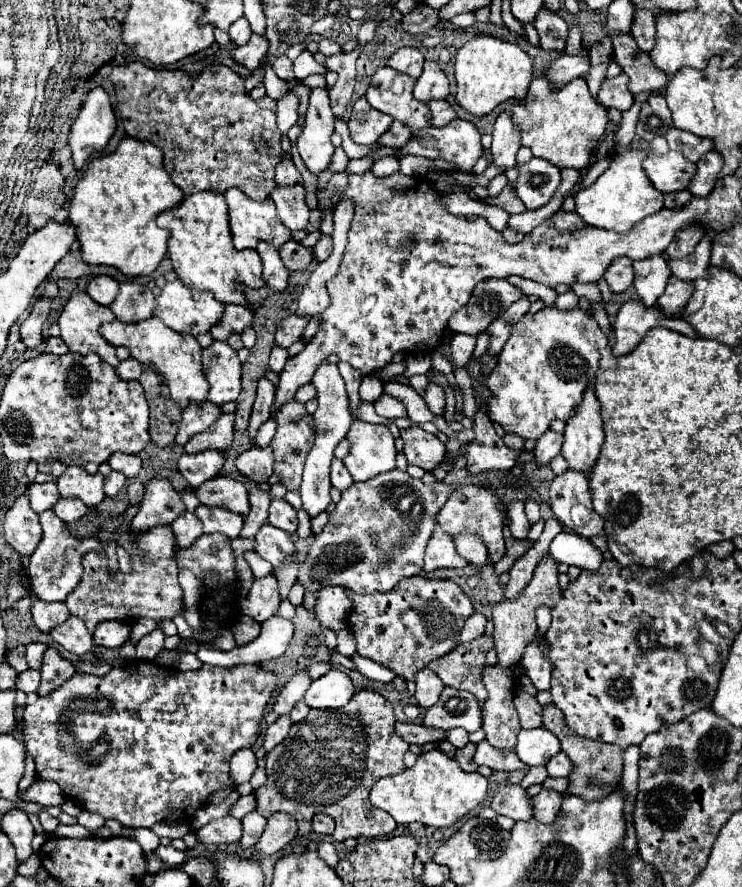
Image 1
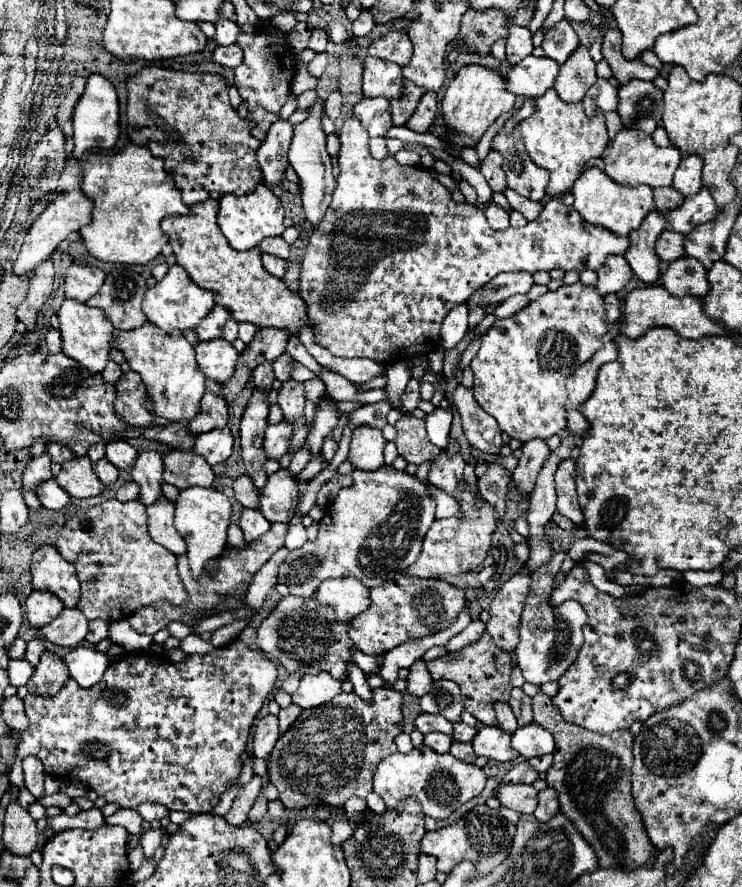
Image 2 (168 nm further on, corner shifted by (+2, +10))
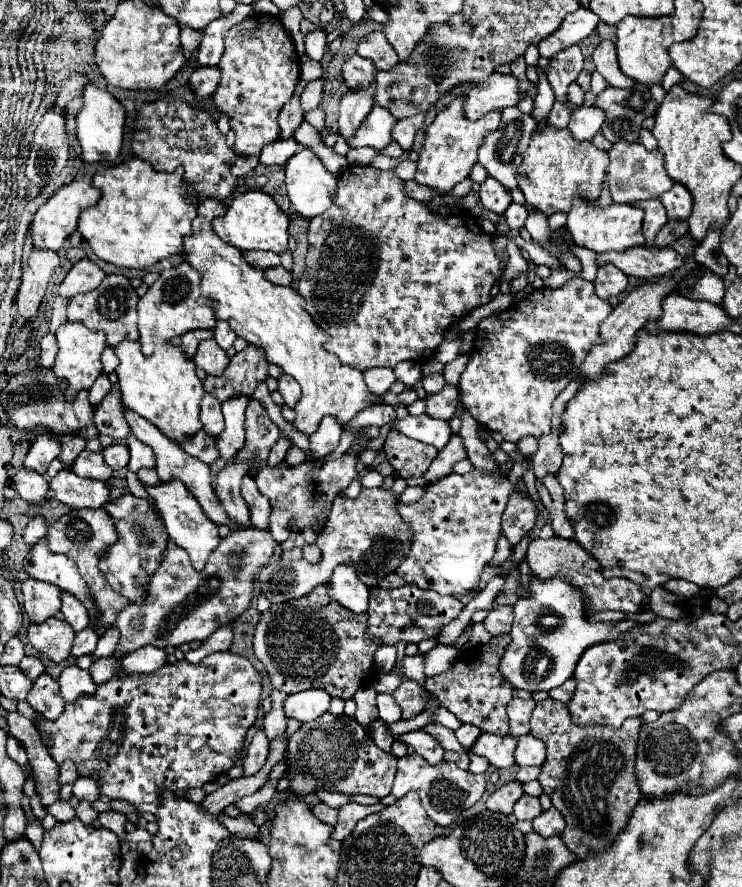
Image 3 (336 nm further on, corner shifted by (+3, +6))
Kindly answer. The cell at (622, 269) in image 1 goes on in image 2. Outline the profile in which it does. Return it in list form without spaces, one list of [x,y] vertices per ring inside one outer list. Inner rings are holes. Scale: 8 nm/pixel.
[[[608,256],[598,274],[598,294],[606,296],[610,292],[620,292],[632,278],[632,270],[624,256]]]

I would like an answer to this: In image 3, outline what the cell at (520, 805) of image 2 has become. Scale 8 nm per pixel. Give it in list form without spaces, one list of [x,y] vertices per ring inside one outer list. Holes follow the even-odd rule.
[[[523,794],[517,800],[515,810],[513,810],[513,814],[517,816],[517,820],[533,820],[541,812],[543,812],[543,808],[539,804],[539,798],[533,798],[533,796],[527,796],[527,794]]]

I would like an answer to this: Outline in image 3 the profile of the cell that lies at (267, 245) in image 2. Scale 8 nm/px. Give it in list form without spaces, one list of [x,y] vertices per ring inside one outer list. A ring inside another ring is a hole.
[[[243,252],[245,256],[245,262],[259,268],[259,270],[267,270],[267,268],[273,268],[273,266],[279,266],[281,260],[277,254],[273,252]]]

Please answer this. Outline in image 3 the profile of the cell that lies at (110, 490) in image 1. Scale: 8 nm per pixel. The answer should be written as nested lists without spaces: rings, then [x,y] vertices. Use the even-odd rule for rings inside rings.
[[[83,450],[77,456],[77,460],[73,462],[73,472],[77,476],[81,476],[81,478],[93,478],[93,480],[109,482],[113,470],[103,462],[103,454],[101,452]]]

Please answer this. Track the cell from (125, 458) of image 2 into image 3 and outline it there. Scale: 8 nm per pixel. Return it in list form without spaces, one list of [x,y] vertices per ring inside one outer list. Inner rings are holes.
[[[113,444],[113,446],[105,448],[103,456],[105,456],[105,464],[111,466],[113,470],[125,468],[129,462],[129,450],[125,444]]]

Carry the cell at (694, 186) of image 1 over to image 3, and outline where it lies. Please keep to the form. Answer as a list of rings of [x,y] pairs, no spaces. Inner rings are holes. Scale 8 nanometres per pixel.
[[[673,184],[673,188],[661,196],[661,202],[667,210],[669,220],[687,220],[689,218],[693,200],[691,200],[689,192],[685,192],[685,188],[681,188],[679,184]]]

